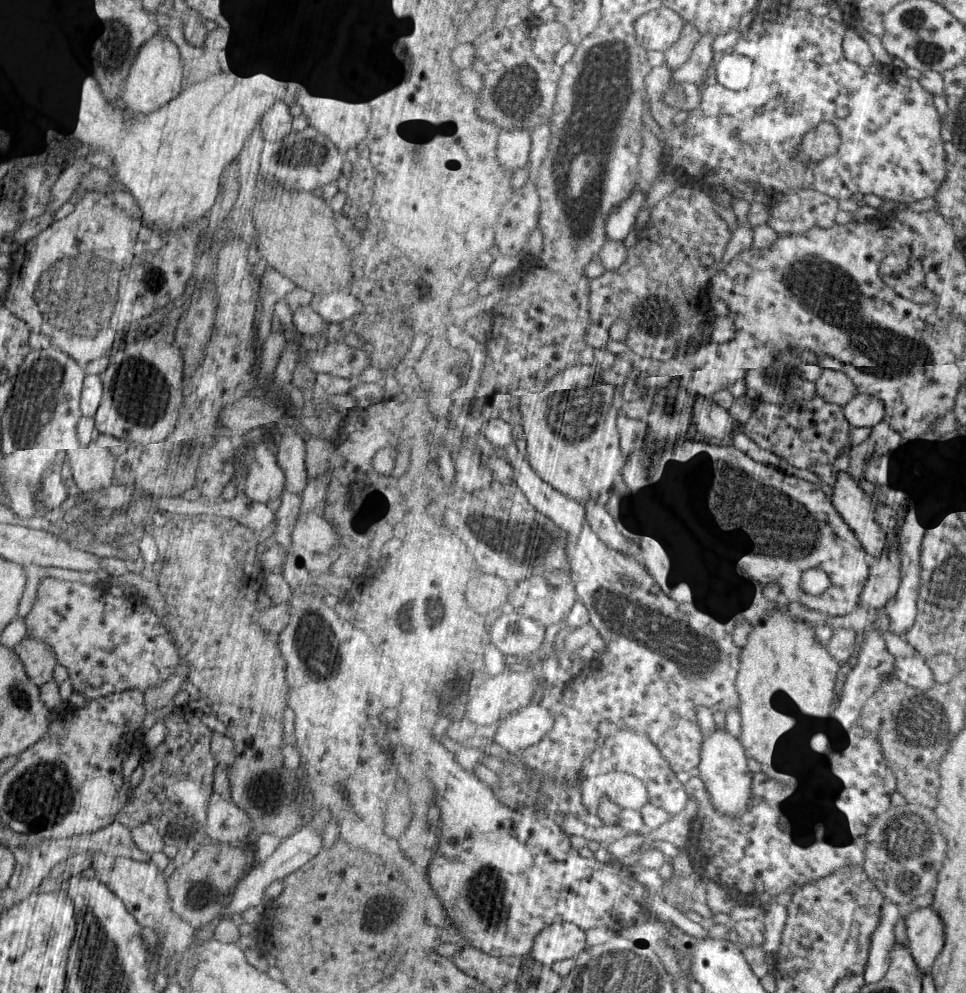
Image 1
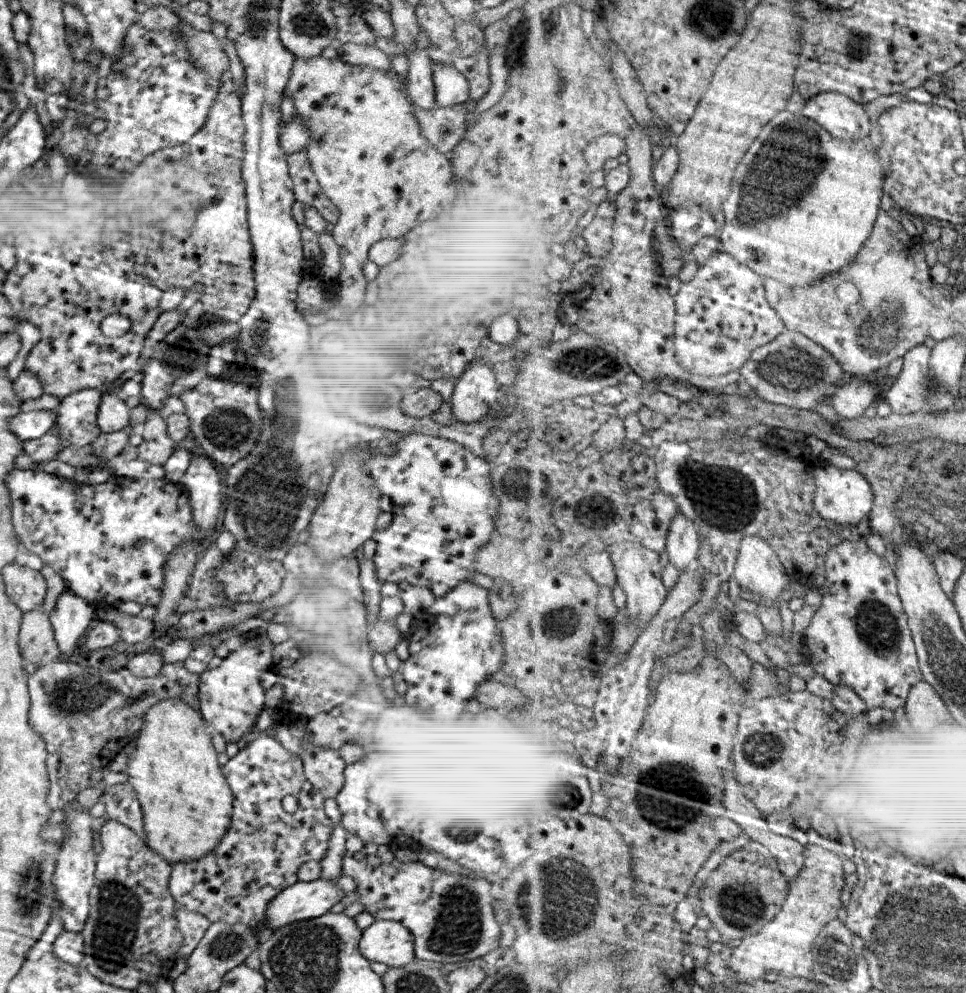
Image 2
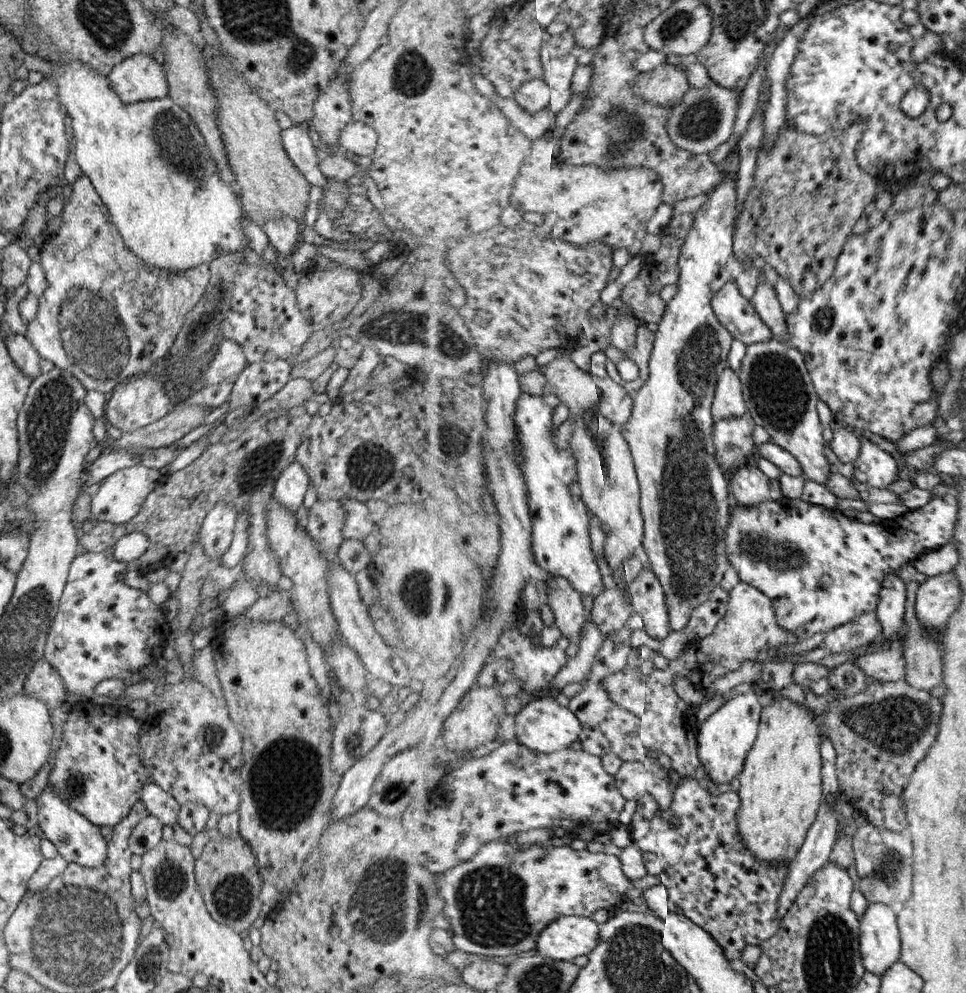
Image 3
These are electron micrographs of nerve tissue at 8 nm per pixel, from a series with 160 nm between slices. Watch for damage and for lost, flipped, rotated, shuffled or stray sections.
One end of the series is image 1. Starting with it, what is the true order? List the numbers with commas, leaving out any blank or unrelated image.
1, 3, 2

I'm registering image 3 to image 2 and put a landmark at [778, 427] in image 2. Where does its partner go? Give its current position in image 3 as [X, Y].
[199, 421]

